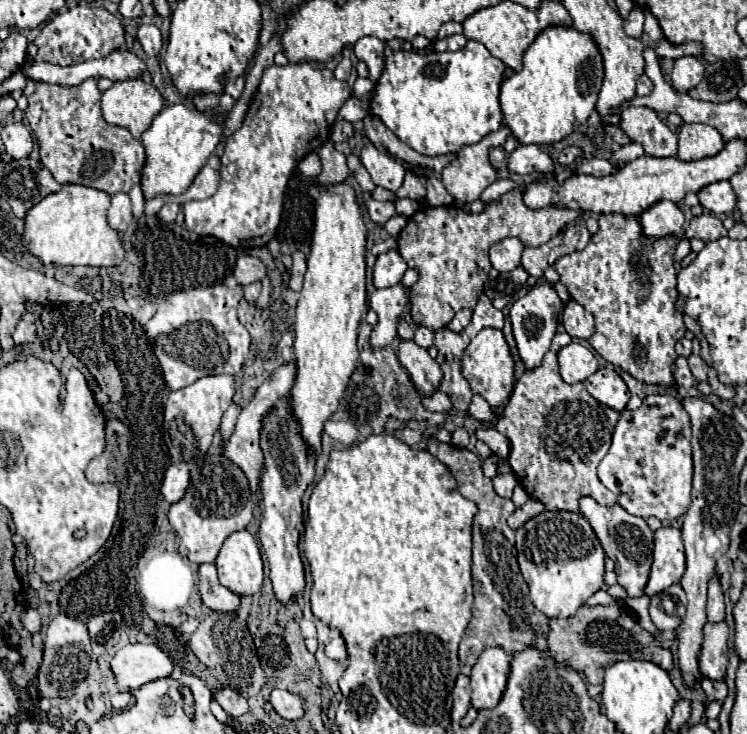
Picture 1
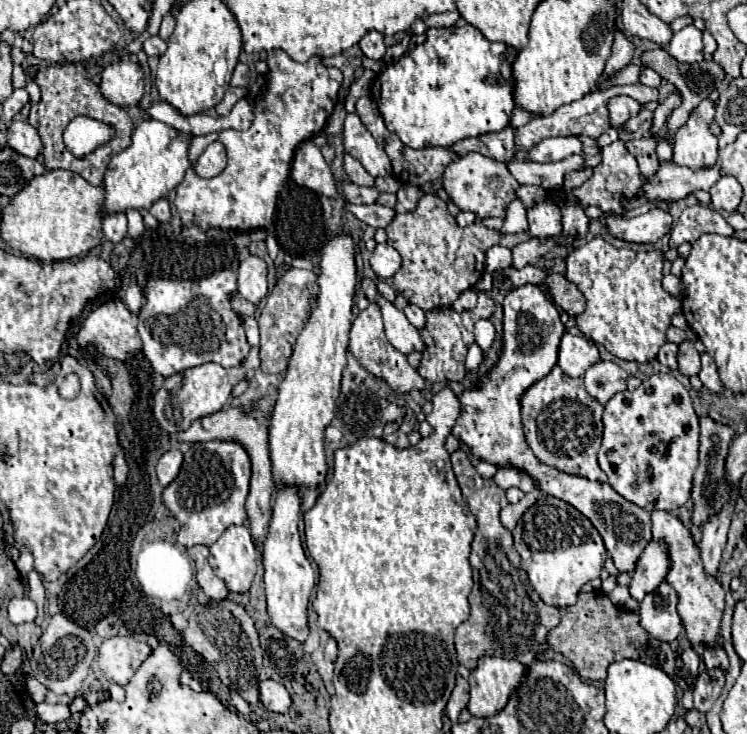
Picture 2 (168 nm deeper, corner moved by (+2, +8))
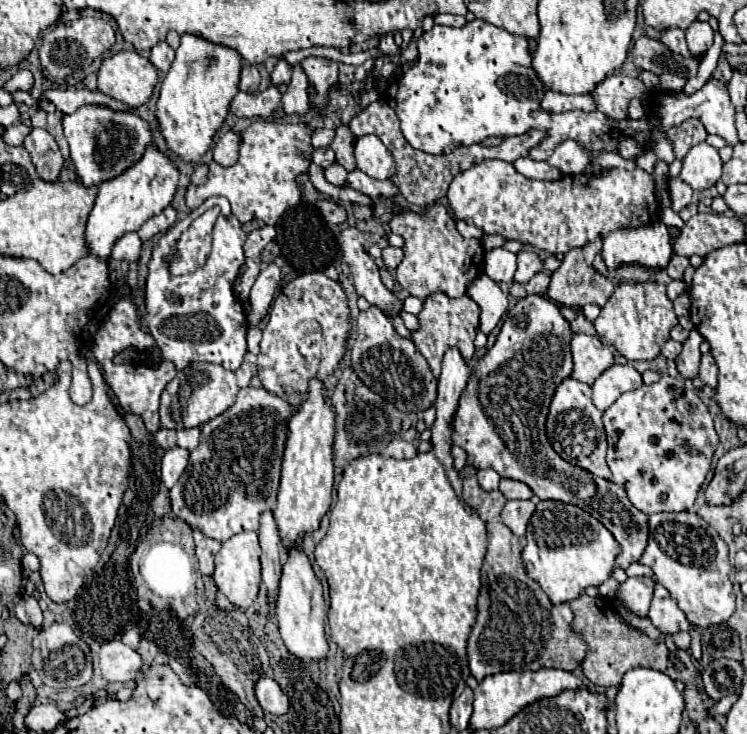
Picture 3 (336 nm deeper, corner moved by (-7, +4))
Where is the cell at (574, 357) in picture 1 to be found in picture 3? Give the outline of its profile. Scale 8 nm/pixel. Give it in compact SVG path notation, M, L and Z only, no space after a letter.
M574 334L570 346L574 356L572 378L584 384L594 384L594 380L614 364L612 350L596 336Z

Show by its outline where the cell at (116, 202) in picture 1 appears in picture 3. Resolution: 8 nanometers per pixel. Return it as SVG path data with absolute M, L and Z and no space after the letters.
M128 232L124 236L120 236L112 248L110 258L112 260L128 260L128 262L136 262L140 256L140 248L142 248L142 240L138 238L136 232Z

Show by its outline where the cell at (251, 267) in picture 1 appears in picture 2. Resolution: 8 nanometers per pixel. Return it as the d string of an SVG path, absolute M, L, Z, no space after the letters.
M247 256L241 264L239 264L239 294L253 302L259 304L261 298L265 298L267 294L267 264L265 260L257 258L257 256Z

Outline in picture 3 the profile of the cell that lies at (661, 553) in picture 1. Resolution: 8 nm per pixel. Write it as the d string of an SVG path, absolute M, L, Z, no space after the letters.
M628 578L626 582L620 584L618 596L622 598L622 602L638 616L648 616L648 608L650 608L650 600L652 600L652 592L654 592L654 580L652 578Z

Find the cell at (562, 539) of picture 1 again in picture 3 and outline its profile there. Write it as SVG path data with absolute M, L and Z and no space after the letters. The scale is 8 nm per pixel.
M542 500L532 514L526 530L526 548L522 560L528 576L540 584L554 604L572 602L588 586L600 586L612 576L620 548L614 536L588 512L574 504Z

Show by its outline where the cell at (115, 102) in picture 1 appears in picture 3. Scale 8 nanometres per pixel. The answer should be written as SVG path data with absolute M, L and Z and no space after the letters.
M120 52L106 58L98 72L98 90L132 108L150 100L156 82L156 68L138 52Z

